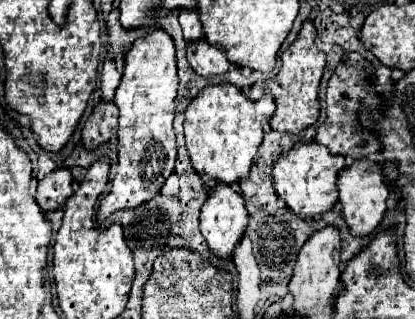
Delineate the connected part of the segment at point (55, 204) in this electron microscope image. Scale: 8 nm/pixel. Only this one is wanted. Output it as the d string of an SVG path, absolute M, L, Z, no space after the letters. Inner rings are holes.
M66 166L52 170L42 180L38 180L36 200L44 212L62 208L72 194L72 174Z

